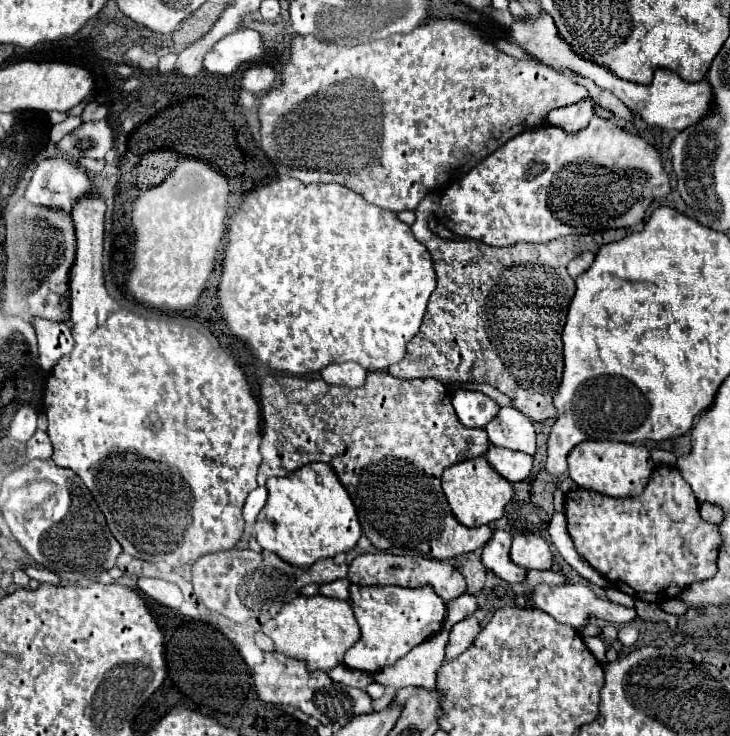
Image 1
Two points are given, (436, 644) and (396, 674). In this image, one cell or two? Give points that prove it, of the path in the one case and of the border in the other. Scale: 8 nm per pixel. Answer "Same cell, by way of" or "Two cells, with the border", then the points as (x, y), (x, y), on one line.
Same cell, by way of (417, 672)

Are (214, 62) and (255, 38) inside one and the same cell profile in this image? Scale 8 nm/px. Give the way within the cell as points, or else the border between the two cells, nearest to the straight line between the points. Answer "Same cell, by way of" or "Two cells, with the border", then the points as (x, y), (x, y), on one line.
Same cell, by way of (227, 56)

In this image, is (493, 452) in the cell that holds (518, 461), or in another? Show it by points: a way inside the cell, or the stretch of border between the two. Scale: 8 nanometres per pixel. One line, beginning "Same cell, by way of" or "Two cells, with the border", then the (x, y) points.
Same cell, by way of (506, 456)

